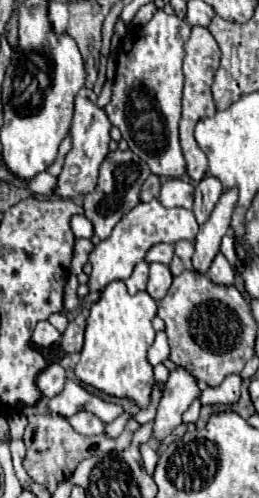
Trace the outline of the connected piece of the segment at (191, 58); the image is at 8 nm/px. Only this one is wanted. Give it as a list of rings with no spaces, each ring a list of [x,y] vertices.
[[[194,26],[188,42],[184,44],[184,52],[186,52],[186,56],[184,56],[184,78],[186,78],[186,82],[184,82],[184,96],[182,96],[180,146],[182,146],[182,152],[184,152],[186,164],[188,164],[188,176],[198,182],[198,180],[202,180],[206,176],[208,160],[206,160],[206,154],[200,150],[200,146],[194,140],[194,126],[196,126],[196,122],[200,118],[212,116],[216,112],[216,106],[214,106],[214,100],[212,100],[212,94],[210,94],[210,86],[212,86],[214,74],[218,70],[220,50],[218,50],[216,40],[212,38],[212,34],[206,28]]]

